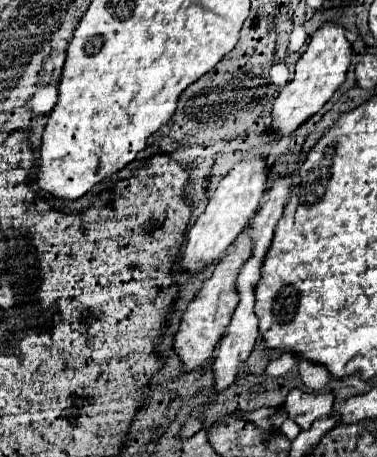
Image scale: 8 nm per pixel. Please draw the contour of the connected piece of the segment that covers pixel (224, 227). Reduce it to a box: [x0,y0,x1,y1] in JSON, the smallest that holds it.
[182,151,270,271]

